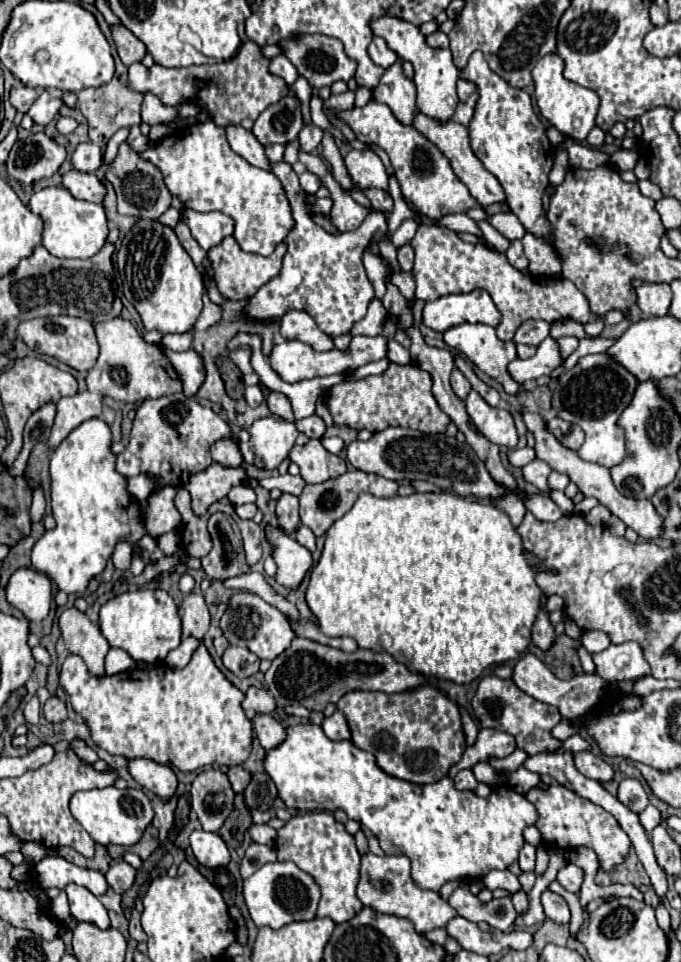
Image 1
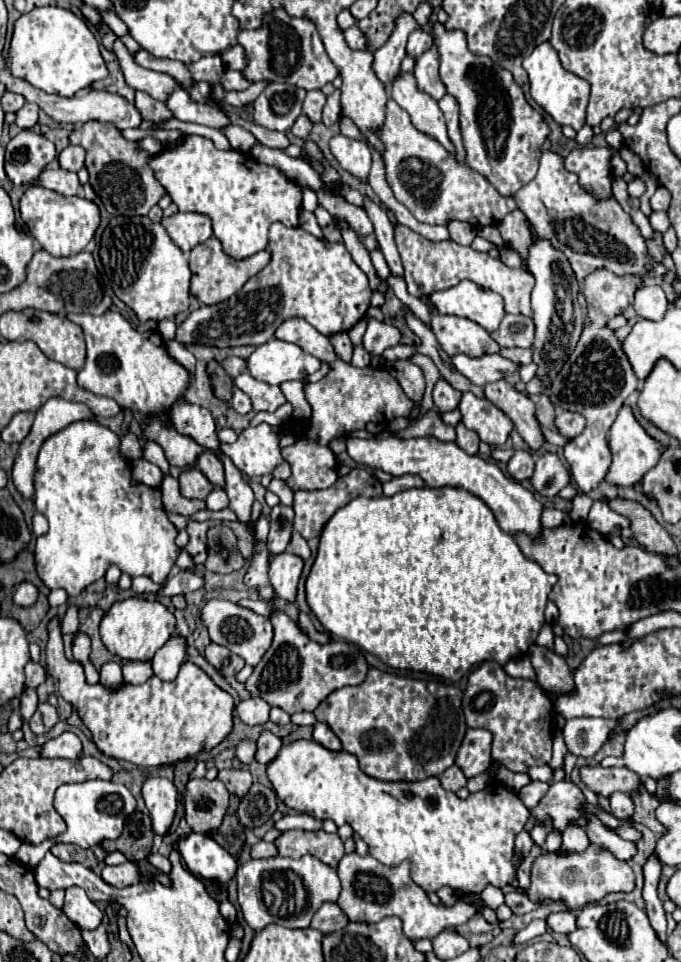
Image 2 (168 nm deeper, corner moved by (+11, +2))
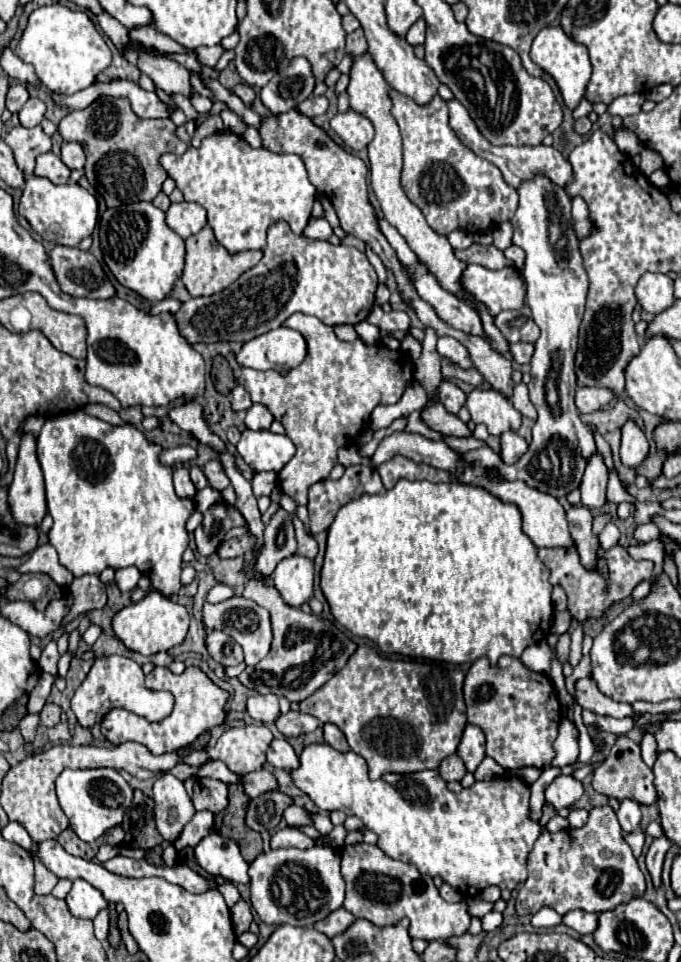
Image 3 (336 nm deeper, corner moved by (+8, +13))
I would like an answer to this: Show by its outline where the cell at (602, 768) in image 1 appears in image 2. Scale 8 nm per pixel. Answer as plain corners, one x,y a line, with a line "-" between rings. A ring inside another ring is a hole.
599,765
597,767
583,767
581,779
595,795
601,795
607,799
617,791
627,793
627,795
637,795
639,785
641,785
641,777
635,775
627,767
611,767
611,769
603,769

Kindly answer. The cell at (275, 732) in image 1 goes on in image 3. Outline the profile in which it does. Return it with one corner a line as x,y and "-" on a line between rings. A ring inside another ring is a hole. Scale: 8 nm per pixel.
274,738
268,748
268,762
274,768
292,770
298,766
298,756
286,738

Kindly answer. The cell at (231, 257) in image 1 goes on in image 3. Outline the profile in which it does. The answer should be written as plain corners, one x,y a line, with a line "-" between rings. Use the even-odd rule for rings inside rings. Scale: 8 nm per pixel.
204,226
198,234
186,238
186,266
182,272
182,282
188,288
192,296
212,296
224,288
228,288
232,282
236,282
246,270
256,266
262,260
262,250
246,250
230,254
226,248
222,248
210,226

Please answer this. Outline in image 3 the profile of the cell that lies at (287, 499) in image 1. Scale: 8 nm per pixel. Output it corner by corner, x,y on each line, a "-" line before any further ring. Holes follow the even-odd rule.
278,508
278,512
270,518
264,530
264,544
258,554
258,562
254,570
260,570
262,576
270,578
276,564
292,556
296,552
296,538
294,538
294,526
292,526
292,514
284,508

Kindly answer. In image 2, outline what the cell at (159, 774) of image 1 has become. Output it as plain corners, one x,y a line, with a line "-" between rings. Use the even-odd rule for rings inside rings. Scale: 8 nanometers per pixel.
151,777
143,783
143,799
153,821
153,831
157,835
165,835
177,811
175,785
165,777

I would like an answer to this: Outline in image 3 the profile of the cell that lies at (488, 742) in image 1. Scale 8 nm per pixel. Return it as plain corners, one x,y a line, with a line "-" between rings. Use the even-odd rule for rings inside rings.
468,724
466,730
464,730
464,736
462,736
462,742
460,742
460,748
458,748
458,756
464,760
466,764
466,770
468,772
474,772
478,768
478,764
484,760
484,746
486,746
486,736
484,732
474,726
474,724

